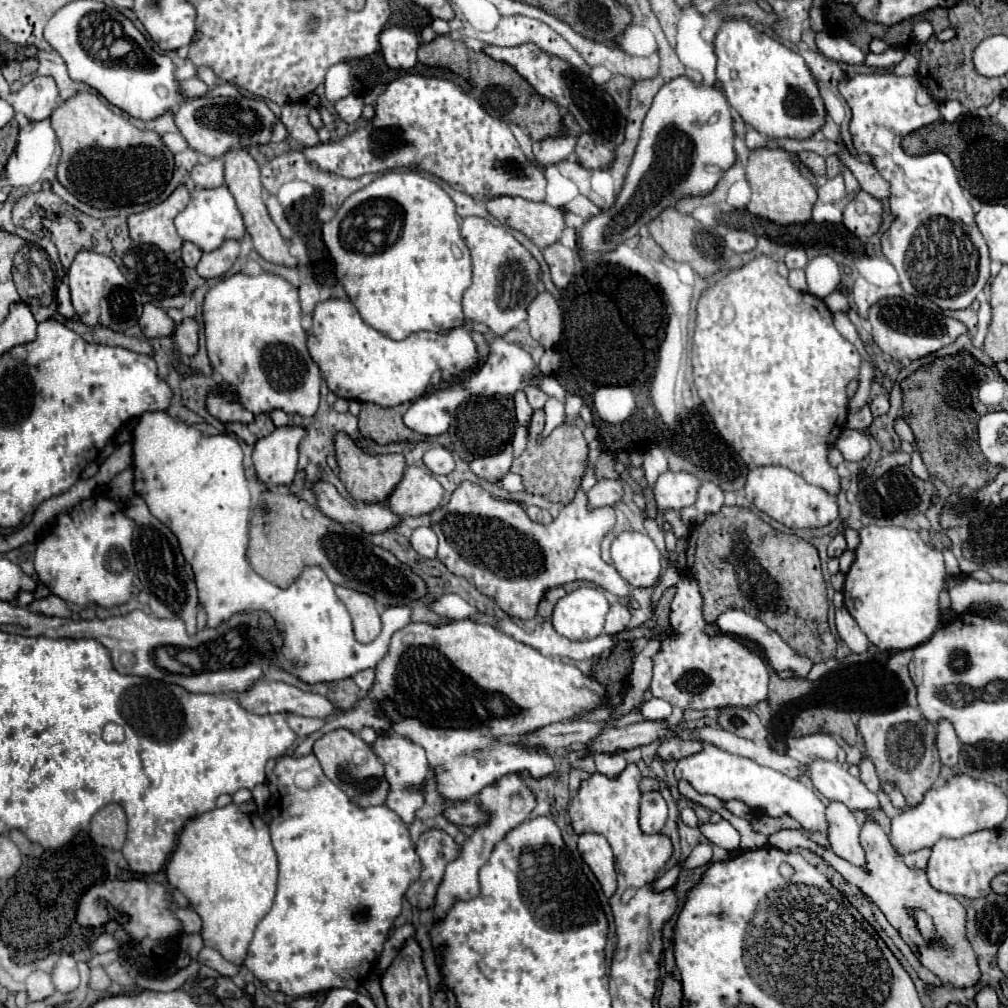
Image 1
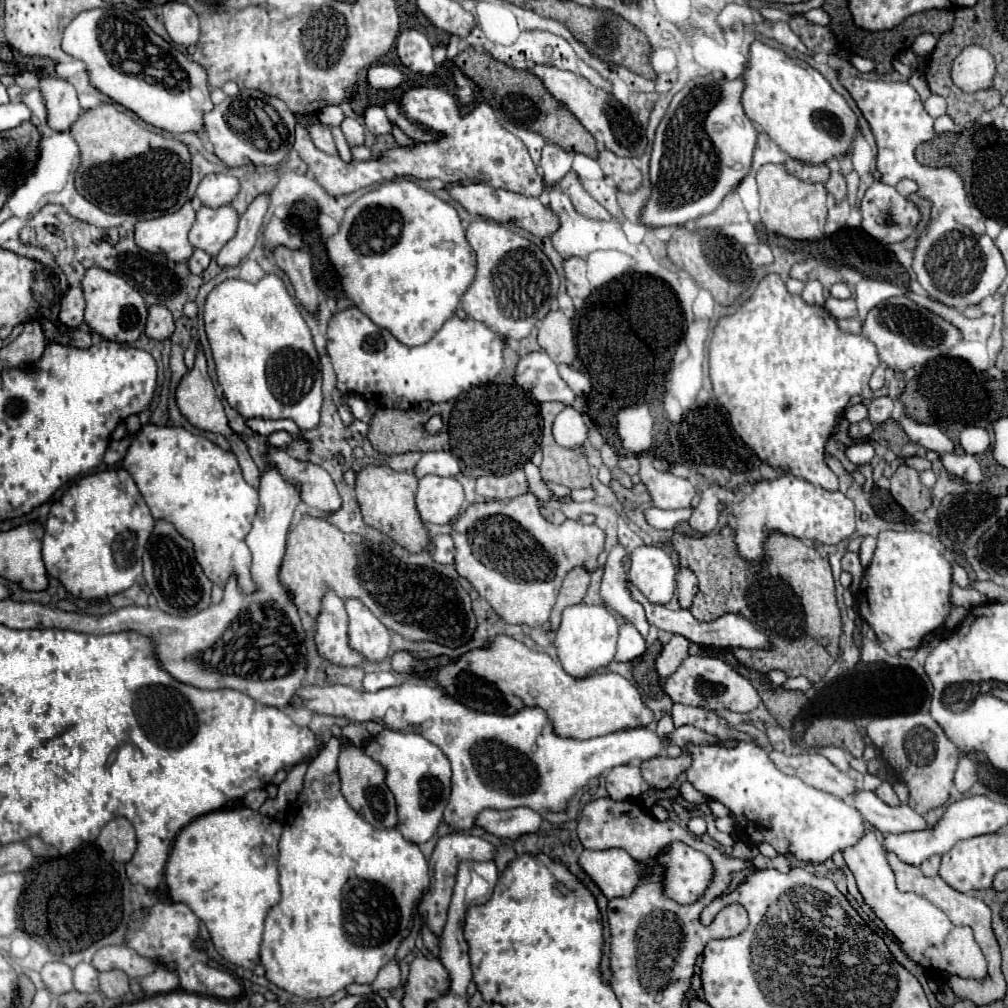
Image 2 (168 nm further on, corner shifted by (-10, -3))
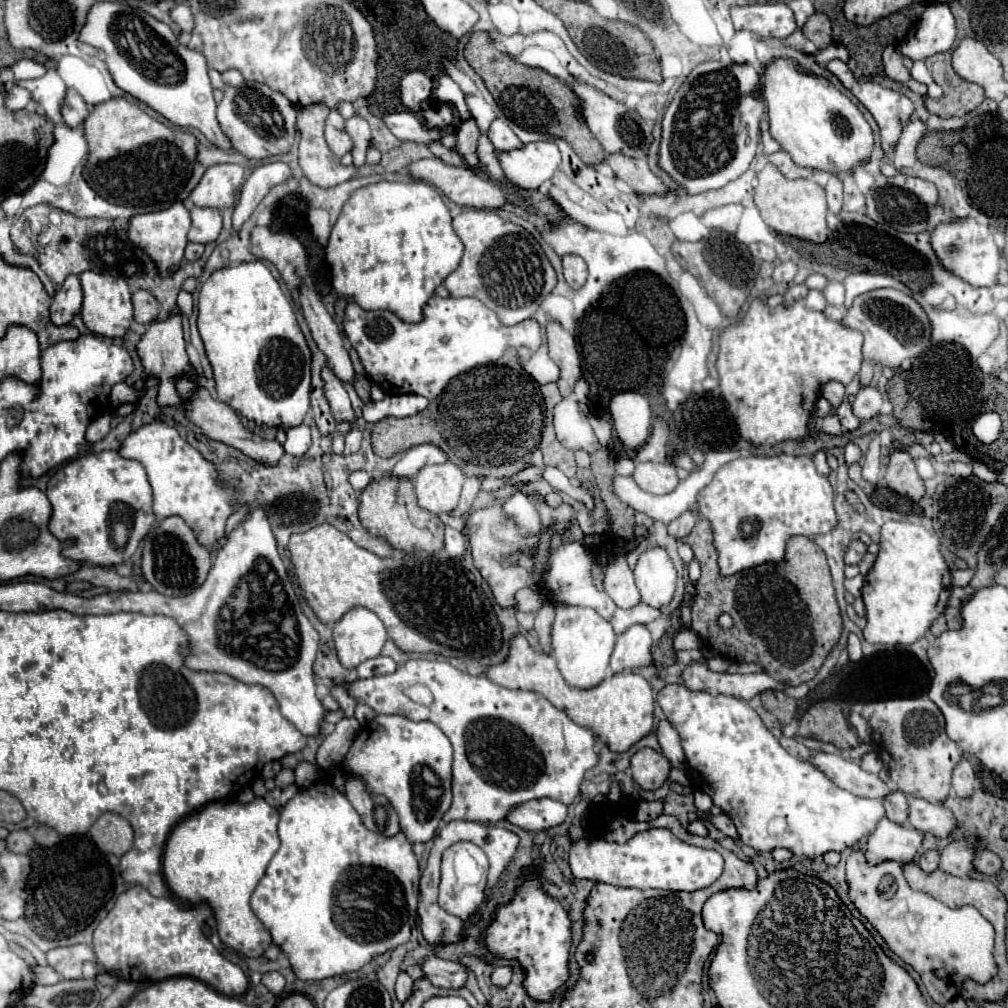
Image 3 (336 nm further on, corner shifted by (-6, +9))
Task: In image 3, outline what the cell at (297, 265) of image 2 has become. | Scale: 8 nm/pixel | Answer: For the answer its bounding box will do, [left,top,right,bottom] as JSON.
[300,284,354,382]

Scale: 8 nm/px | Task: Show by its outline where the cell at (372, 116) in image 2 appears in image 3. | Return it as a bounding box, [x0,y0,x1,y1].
[384,112,440,146]

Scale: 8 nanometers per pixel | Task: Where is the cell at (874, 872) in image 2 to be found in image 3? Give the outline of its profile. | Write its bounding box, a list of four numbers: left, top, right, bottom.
[846,850,998,1006]

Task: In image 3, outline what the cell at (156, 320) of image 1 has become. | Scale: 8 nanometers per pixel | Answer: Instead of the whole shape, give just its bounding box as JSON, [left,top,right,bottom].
[132,290,160,324]

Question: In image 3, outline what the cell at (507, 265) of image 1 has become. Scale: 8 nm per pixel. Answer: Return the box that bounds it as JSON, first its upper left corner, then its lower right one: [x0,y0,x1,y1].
[444,208,556,324]

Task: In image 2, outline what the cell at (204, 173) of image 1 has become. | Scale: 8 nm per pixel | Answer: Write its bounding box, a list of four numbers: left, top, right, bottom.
[196,174,238,208]

